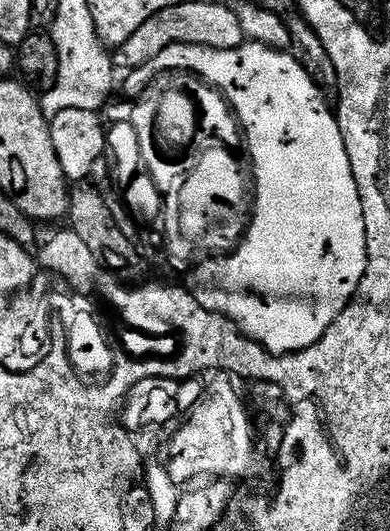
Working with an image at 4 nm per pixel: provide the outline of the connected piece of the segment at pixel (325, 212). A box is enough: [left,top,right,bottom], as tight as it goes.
[148,42,366,356]

